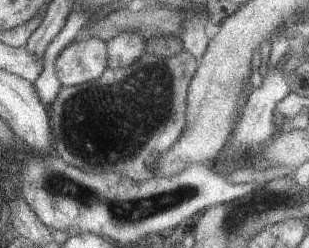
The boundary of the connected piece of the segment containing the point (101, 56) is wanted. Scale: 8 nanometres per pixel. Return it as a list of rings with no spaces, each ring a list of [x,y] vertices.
[[[92,36],[71,44],[57,62],[62,84],[78,86],[100,80],[111,68],[109,43]]]

